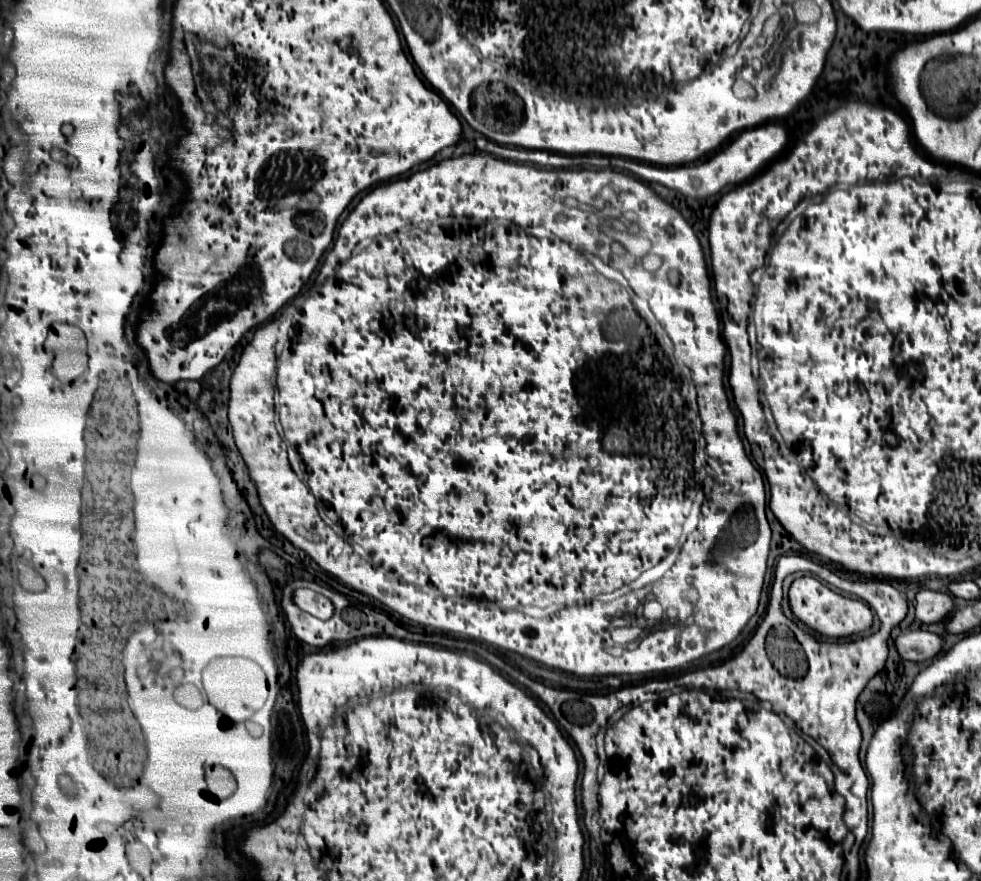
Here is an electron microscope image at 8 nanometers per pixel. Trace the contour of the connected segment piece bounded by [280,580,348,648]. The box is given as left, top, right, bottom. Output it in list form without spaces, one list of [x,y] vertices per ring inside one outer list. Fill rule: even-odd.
[[[296,580],[284,588],[280,606],[282,606],[294,634],[300,640],[304,640],[306,644],[310,644],[314,648],[326,648],[332,642],[348,642],[348,596],[344,596],[332,588],[324,588],[316,582]],[[298,588],[314,588],[316,592],[328,596],[336,608],[332,620],[322,622],[322,620],[316,620],[314,616],[306,614],[306,612],[302,612],[292,600],[294,590],[298,590]]]

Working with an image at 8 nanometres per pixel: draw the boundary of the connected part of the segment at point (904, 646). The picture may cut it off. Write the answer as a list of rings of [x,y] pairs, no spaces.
[[[926,630],[908,632],[908,634],[898,636],[898,640],[896,640],[896,648],[898,648],[900,656],[904,660],[912,660],[912,662],[932,660],[934,656],[940,654],[942,646],[944,646],[944,636],[926,632]]]

